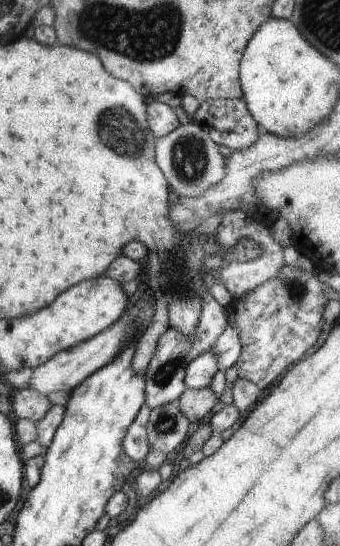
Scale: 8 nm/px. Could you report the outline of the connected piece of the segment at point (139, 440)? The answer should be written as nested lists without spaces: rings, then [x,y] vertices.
[[[143,404],[139,409],[135,419],[126,429],[126,433],[122,440],[122,452],[131,461],[139,461],[145,459],[149,447],[147,442],[147,420],[151,410],[147,405]]]

